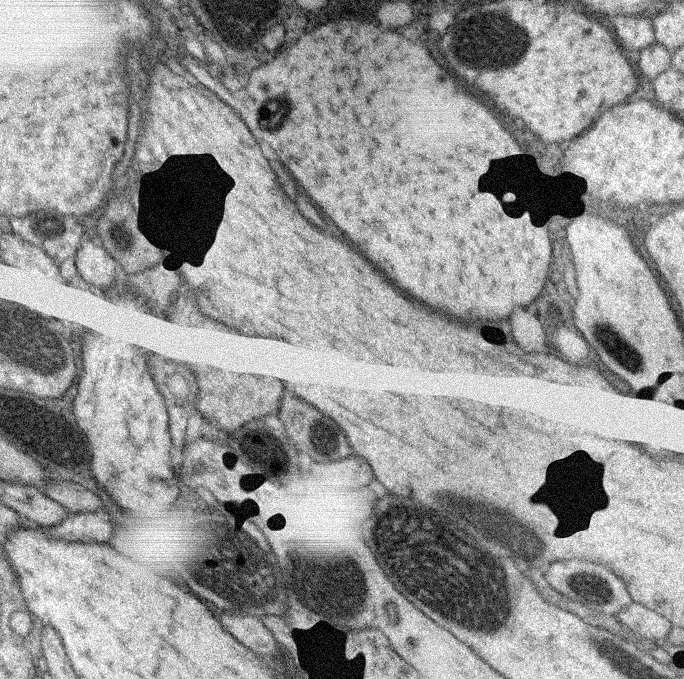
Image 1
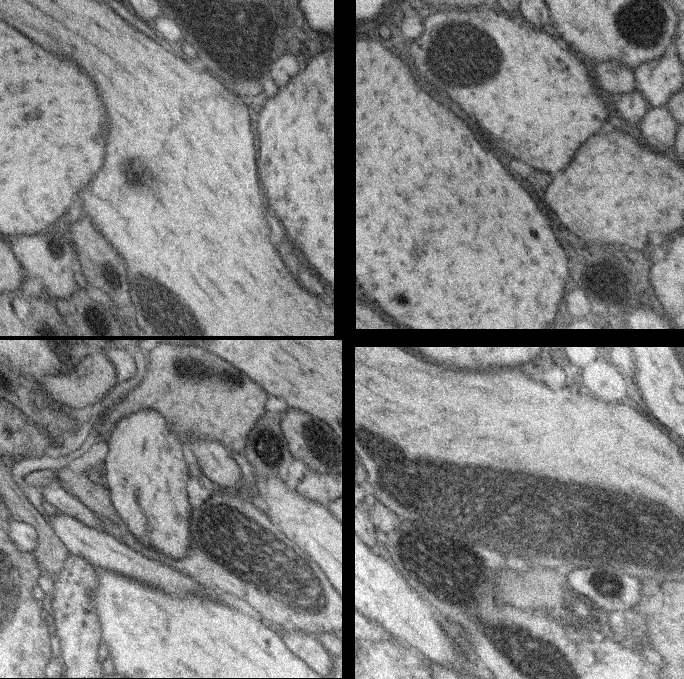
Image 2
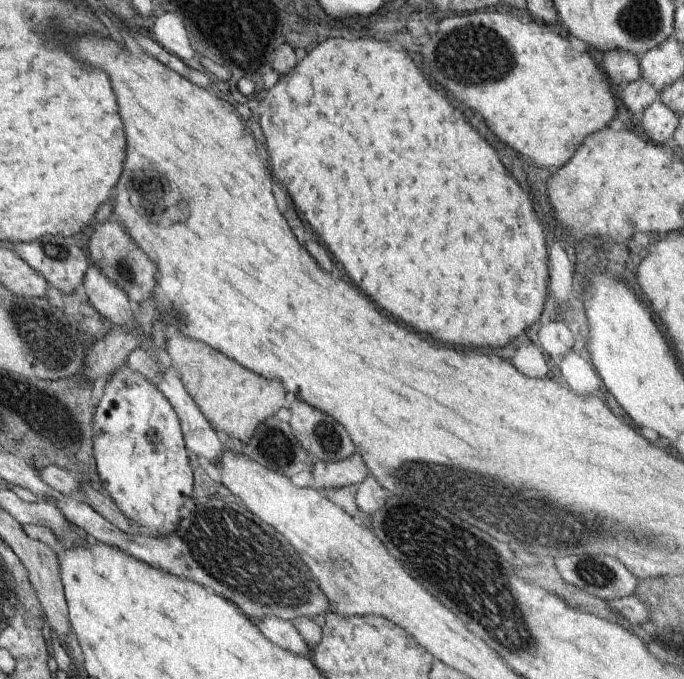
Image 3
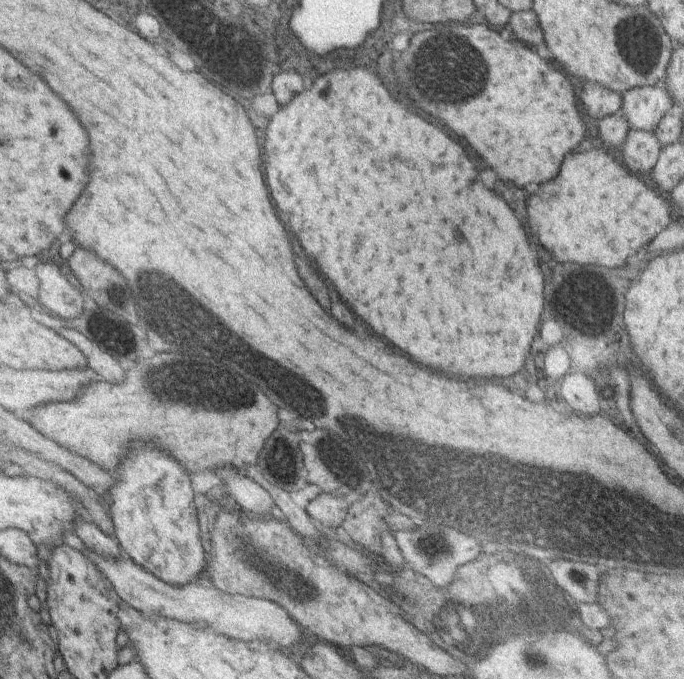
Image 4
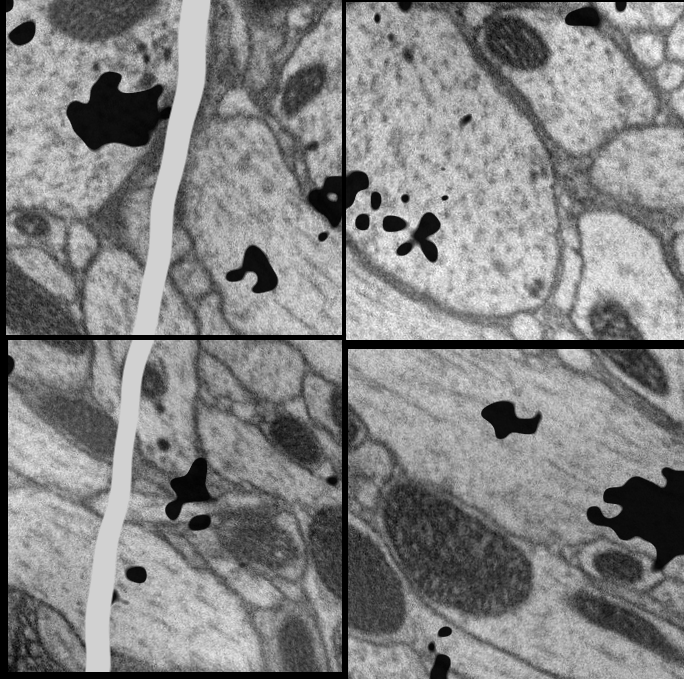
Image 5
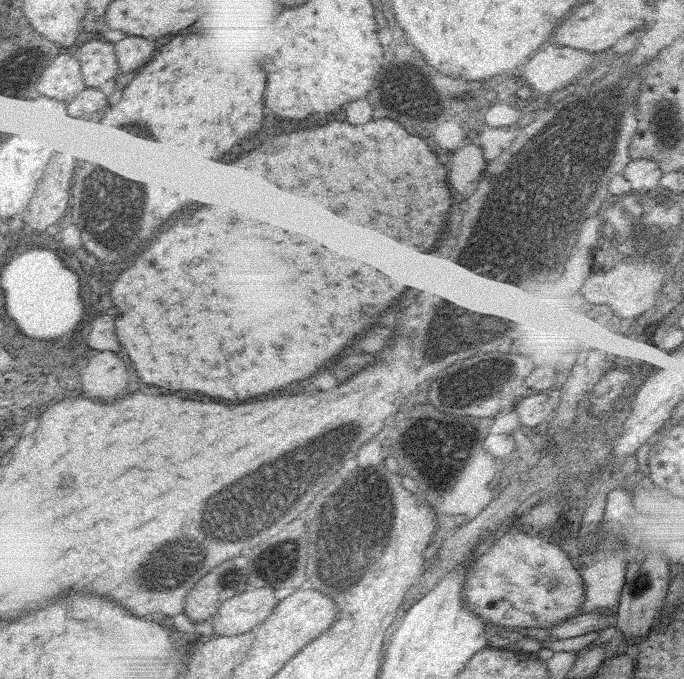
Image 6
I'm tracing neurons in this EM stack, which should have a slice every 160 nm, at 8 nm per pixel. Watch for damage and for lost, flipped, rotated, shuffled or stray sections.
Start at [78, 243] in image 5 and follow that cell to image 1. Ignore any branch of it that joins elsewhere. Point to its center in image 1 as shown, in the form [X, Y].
[96, 266]

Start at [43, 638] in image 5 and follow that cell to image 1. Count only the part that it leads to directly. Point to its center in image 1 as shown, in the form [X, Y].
[53, 648]

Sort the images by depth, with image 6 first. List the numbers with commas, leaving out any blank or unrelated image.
6, 4, 2, 3, 1, 5

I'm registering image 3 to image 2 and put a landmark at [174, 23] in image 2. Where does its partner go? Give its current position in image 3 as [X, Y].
[173, 34]

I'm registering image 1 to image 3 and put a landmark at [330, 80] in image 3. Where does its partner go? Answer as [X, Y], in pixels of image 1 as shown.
[326, 77]

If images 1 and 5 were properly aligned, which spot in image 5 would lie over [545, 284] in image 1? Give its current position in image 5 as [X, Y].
[559, 300]

